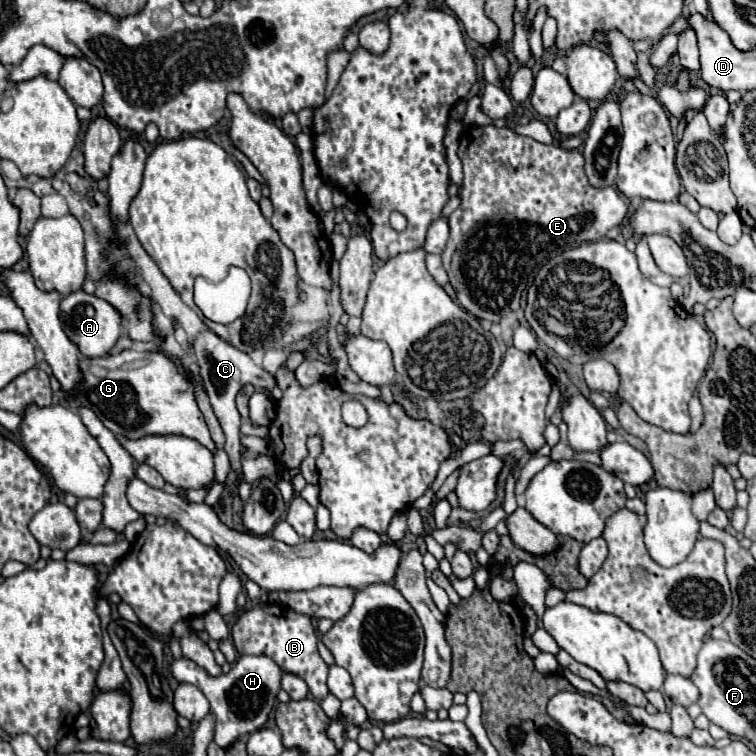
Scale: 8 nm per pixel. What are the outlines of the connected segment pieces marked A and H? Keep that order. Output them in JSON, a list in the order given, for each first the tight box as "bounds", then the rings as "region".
[{"bounds":[60,291,120,357],"region":[[[74,291],[60,301],[60,319],[64,325],[64,333],[68,339],[80,349],[84,357],[104,357],[114,347],[120,337],[120,315],[96,295],[88,295],[84,291]]]},{"bounds":[170,655,280,747],"region":[[[242,655],[228,675],[220,675],[218,679],[206,675],[204,669],[200,669],[194,661],[180,657],[174,659],[170,665],[170,671],[176,681],[184,681],[190,685],[196,685],[210,701],[212,713],[216,715],[216,729],[214,729],[214,741],[220,747],[228,747],[236,739],[254,733],[256,729],[264,727],[270,713],[274,711],[276,693],[280,689],[280,667],[270,657],[258,657],[258,655]]]}]

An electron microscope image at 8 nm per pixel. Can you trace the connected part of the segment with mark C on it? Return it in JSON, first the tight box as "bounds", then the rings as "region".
{"bounds":[192,331,276,481],"region":[[[202,331],[196,337],[192,337],[192,347],[194,347],[194,355],[196,355],[196,361],[200,367],[200,377],[204,379],[204,387],[206,387],[206,393],[210,397],[212,409],[214,409],[214,413],[222,425],[222,431],[226,435],[224,451],[230,457],[230,467],[236,473],[236,479],[242,481],[242,477],[244,477],[242,475],[242,453],[240,453],[242,447],[240,447],[240,429],[238,429],[240,427],[240,413],[236,409],[236,395],[248,383],[258,385],[260,383],[258,379],[268,379],[268,387],[274,387],[276,381],[262,367],[258,367],[246,353],[230,347],[230,343],[222,341],[212,331]]]}

